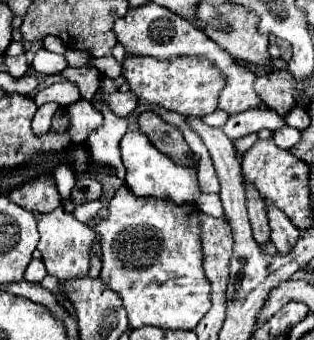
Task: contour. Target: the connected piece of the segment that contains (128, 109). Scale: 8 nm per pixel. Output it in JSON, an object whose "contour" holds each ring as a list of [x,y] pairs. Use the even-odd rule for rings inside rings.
{"contour":[[[132,90],[128,92],[114,92],[112,96],[102,96],[104,102],[110,106],[110,110],[120,116],[120,118],[126,118],[132,114],[132,110],[136,108],[138,100],[136,100],[136,94]]]}

